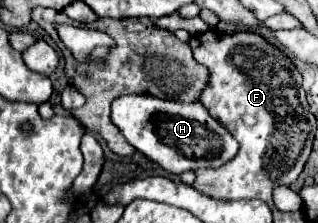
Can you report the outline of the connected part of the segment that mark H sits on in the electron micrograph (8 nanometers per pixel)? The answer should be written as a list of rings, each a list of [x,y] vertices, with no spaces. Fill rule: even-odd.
[[[126,94],[112,102],[112,122],[124,134],[128,144],[170,174],[182,174],[196,168],[218,168],[238,152],[238,142],[218,124],[202,104],[162,100],[150,94]]]

